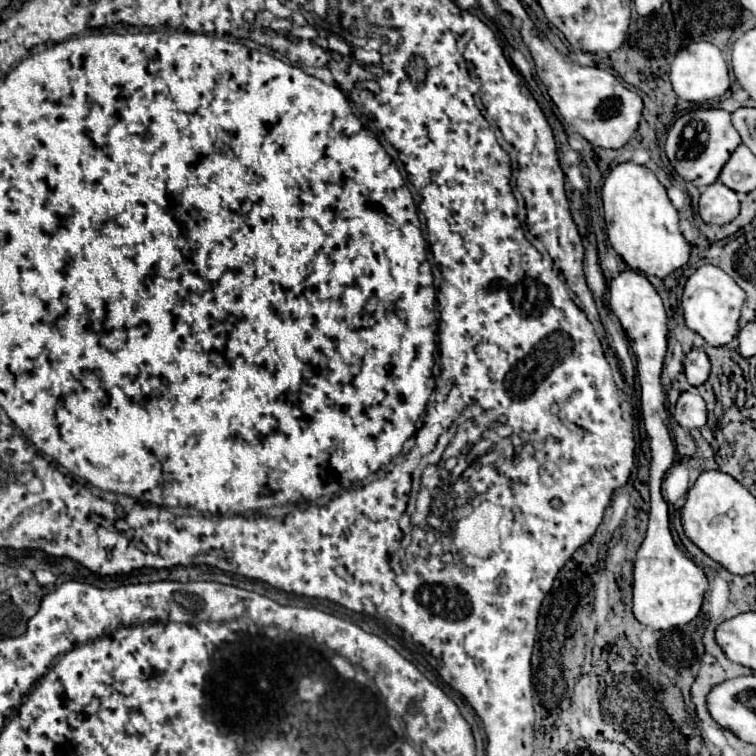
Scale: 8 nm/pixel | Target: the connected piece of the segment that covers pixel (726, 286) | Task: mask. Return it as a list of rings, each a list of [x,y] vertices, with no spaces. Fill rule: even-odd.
[[[702,265],[694,275],[688,277],[682,295],[682,309],[686,325],[704,337],[704,341],[712,347],[722,347],[734,339],[738,333],[738,319],[744,305],[746,293],[736,281],[714,265]]]

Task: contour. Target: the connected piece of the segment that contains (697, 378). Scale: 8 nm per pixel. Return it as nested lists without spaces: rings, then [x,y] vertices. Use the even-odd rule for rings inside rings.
[[[694,349],[686,355],[684,369],[686,369],[688,383],[694,387],[700,387],[710,375],[710,359],[702,349]]]

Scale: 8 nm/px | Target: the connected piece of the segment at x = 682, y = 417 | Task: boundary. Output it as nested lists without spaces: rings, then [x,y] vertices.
[[[682,393],[678,403],[676,403],[676,413],[674,419],[684,427],[684,429],[696,429],[706,425],[706,403],[700,395],[696,393]]]

